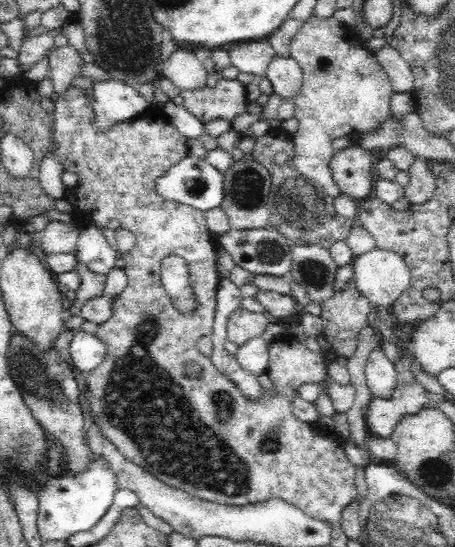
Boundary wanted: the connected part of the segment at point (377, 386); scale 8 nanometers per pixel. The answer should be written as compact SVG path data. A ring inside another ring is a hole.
M381 344L369 353L365 375L372 397L391 399L397 387L398 373L394 363L385 356Z

